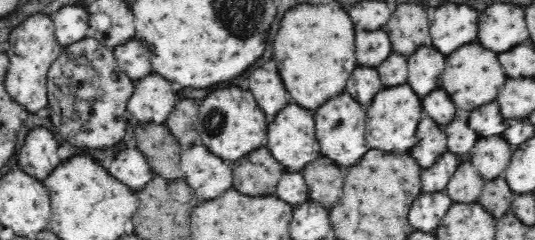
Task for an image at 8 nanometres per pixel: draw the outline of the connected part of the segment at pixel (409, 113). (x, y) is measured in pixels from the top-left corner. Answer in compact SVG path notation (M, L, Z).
M409 84L385 88L377 92L371 106L367 108L367 142L371 148L379 148L385 152L407 152L417 144L415 128L421 120L421 100L411 90Z

